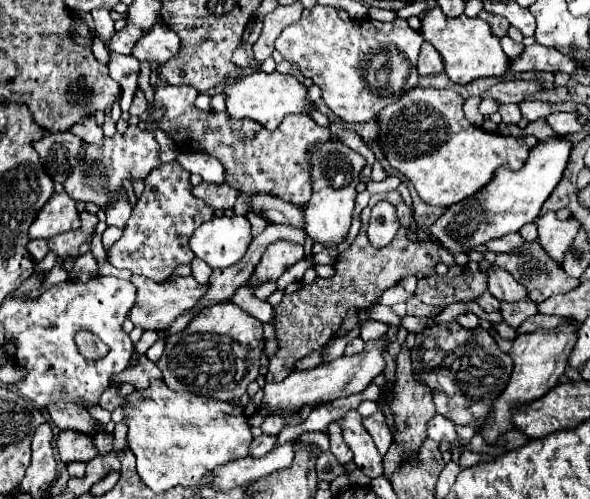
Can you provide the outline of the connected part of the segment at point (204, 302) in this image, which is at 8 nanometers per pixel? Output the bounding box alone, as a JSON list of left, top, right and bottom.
[160,223,304,337]

